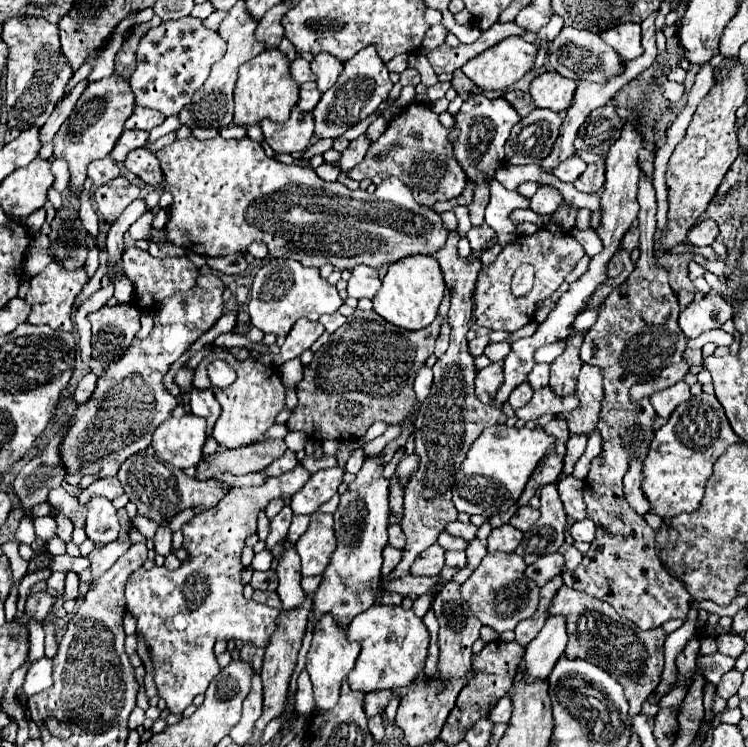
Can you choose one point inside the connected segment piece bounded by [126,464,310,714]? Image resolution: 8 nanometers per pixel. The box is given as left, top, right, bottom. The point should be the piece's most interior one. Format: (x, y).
(180, 614)

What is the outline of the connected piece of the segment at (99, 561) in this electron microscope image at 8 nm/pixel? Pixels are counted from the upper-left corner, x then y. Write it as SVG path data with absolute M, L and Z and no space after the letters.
M114 542L114 544L108 544L108 546L102 546L100 550L92 550L86 558L90 560L90 570L94 576L100 576L102 572L106 572L114 562L116 558L120 558L128 548L132 546L132 542Z

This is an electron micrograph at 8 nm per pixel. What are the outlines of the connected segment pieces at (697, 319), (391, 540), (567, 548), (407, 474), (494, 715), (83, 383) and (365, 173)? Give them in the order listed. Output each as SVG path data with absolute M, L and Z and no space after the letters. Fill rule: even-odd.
M706 294L704 298L692 300L678 318L680 330L688 338L696 338L706 330L720 328L724 322L728 322L732 316L730 304L716 294Z
M390 524L390 528L388 528L388 544L396 546L396 548L402 548L406 544L406 538L402 536L398 524Z
M564 542L558 552L560 552L560 554L564 556L564 560L566 560L564 570L574 570L574 568L582 562L582 554L580 554L572 544L568 544L568 542Z
M404 452L402 458L400 458L400 462L398 462L398 468L396 468L396 478L400 480L402 488L410 482L412 474L416 472L416 468L418 468L418 456Z
M506 696L506 698L502 698L492 710L490 710L490 720L494 722L494 724L506 724L508 720L510 720L510 708L512 708L512 704L510 704L510 698Z
M88 372L88 374L76 384L76 388L74 388L74 392L72 392L72 400L74 400L76 404L86 402L86 400L90 398L90 394L94 392L96 380L98 380L98 376L96 376L94 372Z
M412 102L392 122L388 122L386 132L374 144L370 144L364 160L348 176L352 180L362 180L372 174L378 174L380 178L396 176L412 190L414 200L424 206L432 206L440 200L452 200L462 194L466 186L466 176L454 160L448 134L450 128L444 128L440 124L438 114L434 114L428 104ZM394 142L398 146L390 148L390 144Z

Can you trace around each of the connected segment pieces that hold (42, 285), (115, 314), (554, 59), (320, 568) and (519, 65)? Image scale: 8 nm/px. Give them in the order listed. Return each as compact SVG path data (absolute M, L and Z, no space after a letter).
M48 264L40 274L32 276L30 280L30 290L26 294L26 302L30 304L30 324L48 324L54 330L62 332L72 332L72 306L84 284L88 282L88 274L84 268L78 268L74 272L66 272L60 264Z
M134 302L116 304L116 306L104 306L92 314L88 314L88 320L92 322L92 356L98 358L104 364L112 364L126 352L126 348L132 344L136 332L140 330L140 316L142 308L138 308Z
M562 28L562 32L556 36L556 40L550 46L548 62L560 76L566 76L574 82L590 80L596 84L606 84L606 80L620 76L624 72L622 58L612 46L608 46L598 34L588 30L576 30L576 28Z
M312 514L308 530L296 542L302 560L302 576L318 576L324 572L330 562L330 552L334 550L334 540L332 514Z
M510 36L468 60L462 72L482 90L504 90L516 84L534 66L536 50L536 44L520 36Z

